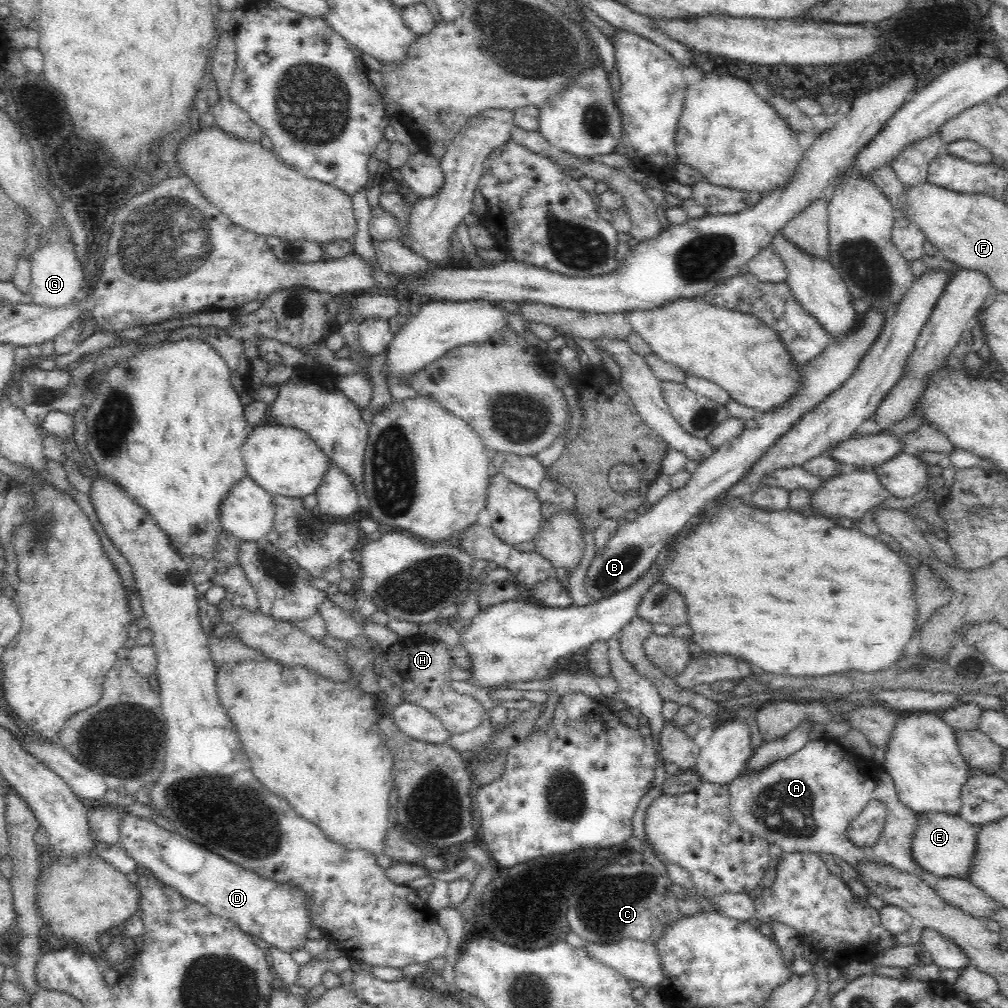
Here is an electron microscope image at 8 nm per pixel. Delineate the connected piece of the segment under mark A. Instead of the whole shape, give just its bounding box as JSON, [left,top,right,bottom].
[729,738,935,884]

